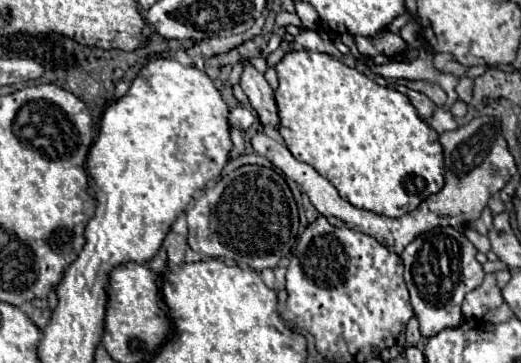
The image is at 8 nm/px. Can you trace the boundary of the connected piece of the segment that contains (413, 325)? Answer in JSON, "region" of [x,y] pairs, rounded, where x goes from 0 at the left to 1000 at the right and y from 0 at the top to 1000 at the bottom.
{"region":[[[797,873],[785,879],[777,923],[781,923],[781,950],[800,950],[804,945],[804,934],[808,934],[808,923],[804,923],[804,884]]]}

